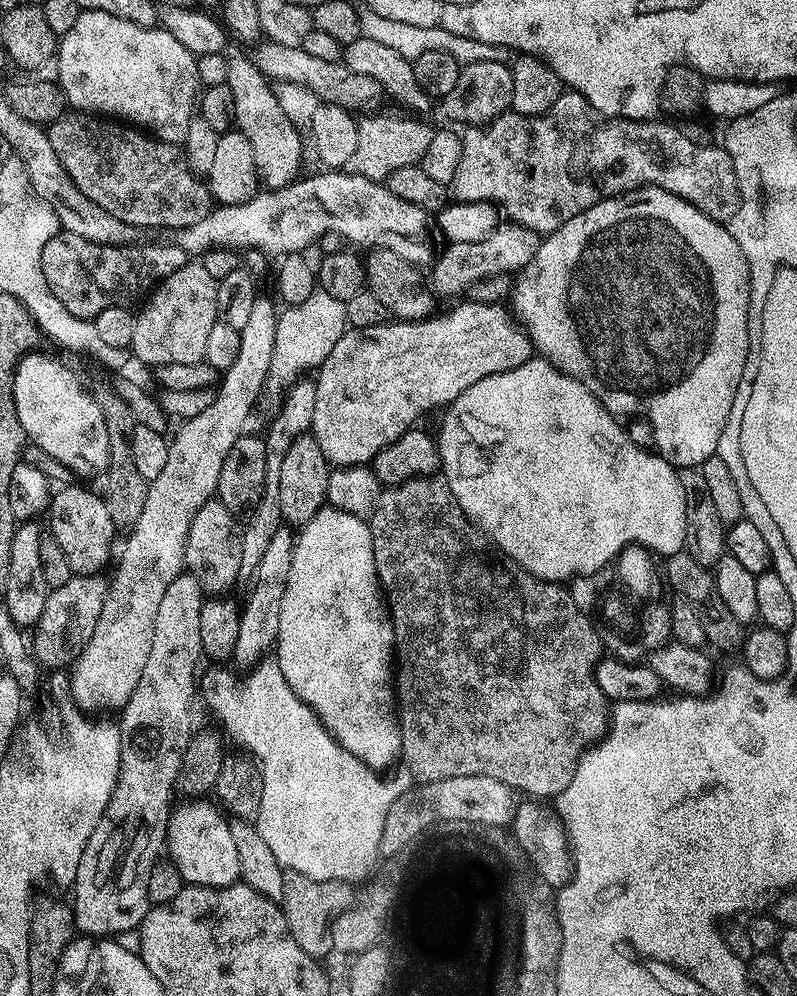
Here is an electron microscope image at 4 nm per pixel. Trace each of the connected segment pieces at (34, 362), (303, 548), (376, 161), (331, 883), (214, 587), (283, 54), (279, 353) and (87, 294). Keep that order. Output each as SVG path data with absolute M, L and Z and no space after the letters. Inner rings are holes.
M43 351L29 352L20 360L14 374L14 402L18 422L22 422L22 430L25 437L31 443L37 444L46 454L62 462L77 477L99 477L108 469L110 458L110 442L106 434L106 422L102 422L102 410L96 405L95 395L80 385L80 380L60 360L51 360L43 356Z
M331 506L320 509L318 514L309 524L299 529L292 546L292 561L290 562L290 578L286 582L286 594L282 594L282 610L278 618L278 638L274 649L274 659L279 664L286 682L290 682L290 690L298 694L302 702L306 702L316 712L316 717L324 723L324 728L329 732L337 744L340 744L354 758L361 760L364 765L373 770L388 768L392 763L401 759L400 755L400 717L394 691L394 649L396 635L392 629L391 615L386 611L386 600L382 595L380 579L374 566L374 546L370 538L367 523L354 514L346 514L342 510Z
M368 114L364 117L365 120L361 119L358 123L358 146L354 150L353 156L350 157L350 162L348 163L347 167L350 169L353 176L361 176L362 178L366 178L367 180L379 180L381 182L387 181L387 178L390 174L394 174L394 170L402 170L406 166L417 166L420 163L420 159L426 154L427 148L430 146L430 138L432 137L432 133L434 131L433 125L430 126L426 124L424 119L422 118L415 118L413 115L410 116L370 116L374 114Z
M285 871L282 878L282 894L278 901L286 918L288 932L306 950L306 954L324 958L331 948L329 928L336 916L354 903L353 885L346 880L315 880L306 878L306 874Z
M215 498L206 501L194 514L190 522L190 530L186 538L184 551L184 567L200 583L203 591L208 594L228 594L235 586L236 580L241 579L242 546L240 545L241 529L238 527L237 517L222 506L222 502Z
M269 40L261 41L251 51L251 58L258 70L272 82L286 81L292 85L302 85L310 89L316 98L325 104L342 106L351 112L370 110L385 97L384 88L377 79L368 75L356 75L349 71L341 61L334 63L324 62L320 58L311 57L300 46L282 46ZM257 47L257 48L256 48Z
M322 290L312 292L301 305L285 307L276 322L274 354L270 358L270 370L264 383L264 392L279 397L307 373L304 372L307 368L319 369L320 363L327 358L330 350L334 350L338 338L342 338L347 324L344 301Z
M61 231L59 236L46 242L42 250L42 274L46 274L46 282L54 298L58 298L58 302L62 302L70 314L79 320L93 321L110 306L127 308L135 305L135 300L143 301L161 281L170 278L190 261L190 253L177 244L146 244L115 248L91 244L74 234Z

